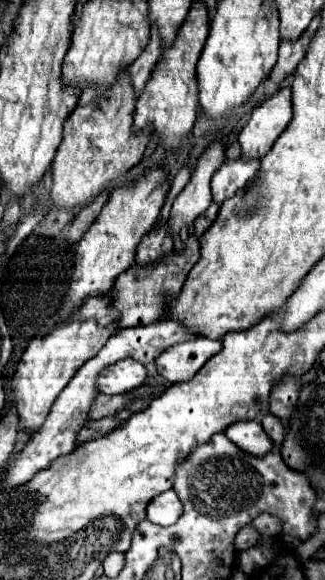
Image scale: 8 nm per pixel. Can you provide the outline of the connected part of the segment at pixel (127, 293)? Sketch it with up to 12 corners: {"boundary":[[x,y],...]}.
{"boundary":[[199,239],[153,267],[129,267],[113,285],[117,327],[165,319],[163,293],[179,293]]}

